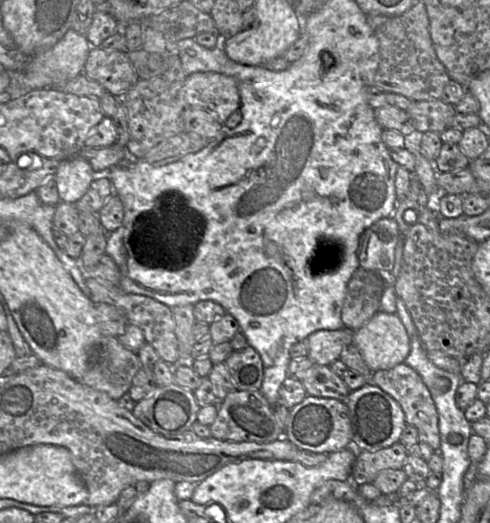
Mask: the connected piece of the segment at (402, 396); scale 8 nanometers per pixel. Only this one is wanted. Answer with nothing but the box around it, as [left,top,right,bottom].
[371,363,440,451]

